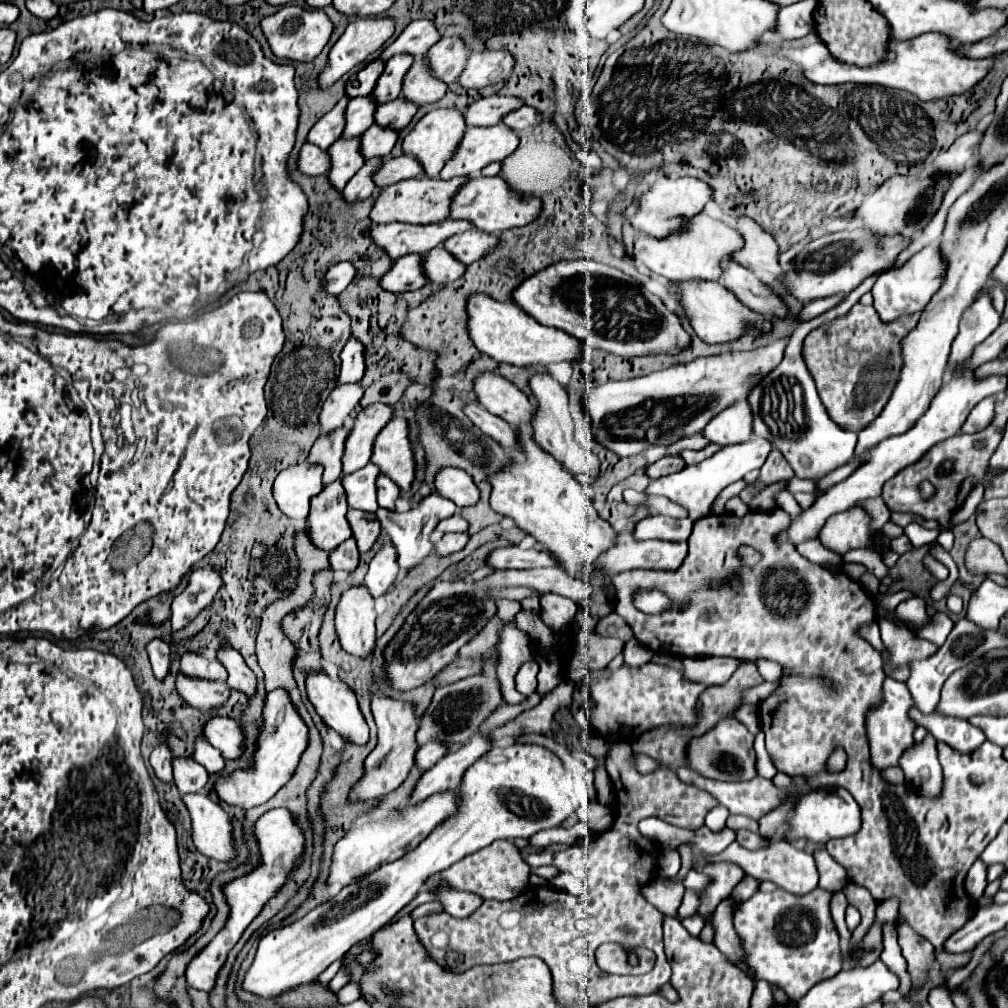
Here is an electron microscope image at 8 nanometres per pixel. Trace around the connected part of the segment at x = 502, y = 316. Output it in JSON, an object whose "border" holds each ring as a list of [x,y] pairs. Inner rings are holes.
{"border":[[[472,293],[466,297],[466,329],[480,353],[486,353],[498,363],[514,363],[518,367],[528,367],[528,365],[542,365],[546,367],[552,361],[572,361],[582,355],[584,343],[570,337],[568,333],[554,329],[554,327],[544,327],[536,323],[530,315],[520,311],[516,303],[502,303],[492,299],[490,295],[482,293]]]}

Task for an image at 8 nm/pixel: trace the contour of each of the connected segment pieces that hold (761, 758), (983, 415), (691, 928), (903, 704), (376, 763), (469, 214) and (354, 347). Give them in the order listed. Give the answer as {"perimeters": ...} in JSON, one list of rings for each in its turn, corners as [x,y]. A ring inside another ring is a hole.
{"perimeters":[[[[762,731],[756,735],[754,751],[756,751],[756,771],[758,771],[758,775],[764,777],[764,779],[772,779],[772,777],[774,777],[774,765],[770,763],[770,757],[766,755],[766,747],[764,747],[764,735],[762,735]]],[[[986,397],[986,399],[982,399],[982,401],[972,409],[968,421],[966,421],[964,427],[962,427],[962,433],[976,433],[976,431],[986,429],[986,427],[992,423],[992,419],[994,419],[996,403],[998,403],[996,397]]],[[[696,913],[696,915],[692,915],[692,917],[686,917],[686,919],[682,919],[682,925],[688,929],[688,933],[690,935],[694,935],[694,937],[698,937],[700,935],[700,931],[704,929],[704,921],[702,921],[702,917]]],[[[886,677],[882,683],[882,701],[878,705],[870,707],[866,713],[866,735],[868,735],[868,743],[870,743],[870,755],[872,755],[870,761],[876,769],[884,771],[888,767],[898,765],[904,751],[916,743],[912,735],[918,725],[910,717],[912,707],[914,707],[914,699],[912,699],[906,683]]],[[[374,691],[372,715],[378,725],[378,745],[364,761],[364,775],[354,783],[354,787],[348,793],[348,801],[352,801],[352,803],[366,803],[366,801],[384,797],[390,791],[394,791],[406,779],[408,771],[412,769],[414,751],[418,749],[416,739],[414,739],[418,725],[416,725],[416,715],[414,715],[412,703],[402,703],[402,701],[384,697],[378,691]]],[[[468,175],[466,183],[456,191],[456,195],[450,201],[450,219],[464,219],[470,221],[476,229],[488,231],[492,235],[498,235],[498,231],[528,225],[540,215],[540,199],[536,197],[522,197],[502,181],[502,177],[474,177]]],[[[350,339],[342,349],[342,371],[336,385],[344,383],[358,383],[364,375],[364,359],[362,359],[362,343],[356,339]]]]}

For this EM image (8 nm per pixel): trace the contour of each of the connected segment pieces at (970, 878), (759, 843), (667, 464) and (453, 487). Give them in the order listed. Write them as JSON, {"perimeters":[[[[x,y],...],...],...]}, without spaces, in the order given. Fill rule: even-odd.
{"perimeters":[[[[974,861],[974,865],[970,867],[968,875],[966,875],[966,893],[968,897],[978,903],[978,899],[982,897],[984,893],[984,887],[986,887],[986,865],[982,861]]],[[[738,831],[738,843],[746,849],[762,849],[762,847],[768,847],[772,843],[772,839],[752,833],[752,831]]],[[[676,455],[676,457],[662,457],[658,459],[656,463],[650,463],[646,465],[646,475],[650,479],[656,479],[656,477],[662,477],[662,475],[668,475],[668,473],[674,473],[674,471],[680,471],[680,467],[684,465],[684,461]]],[[[442,467],[436,473],[434,485],[440,495],[454,501],[458,507],[474,505],[478,501],[478,487],[470,481],[470,475],[458,467]]]]}

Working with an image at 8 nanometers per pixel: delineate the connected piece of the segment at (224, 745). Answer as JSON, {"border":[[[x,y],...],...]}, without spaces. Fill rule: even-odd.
{"border":[[[214,715],[204,723],[206,739],[220,749],[224,759],[236,759],[242,753],[242,733],[234,719]]]}

